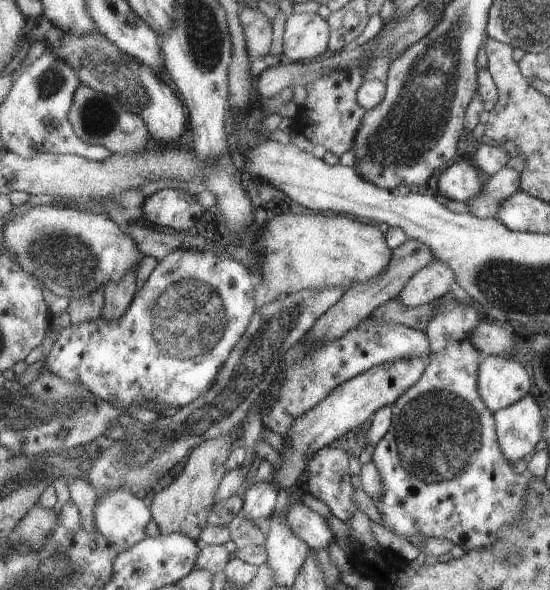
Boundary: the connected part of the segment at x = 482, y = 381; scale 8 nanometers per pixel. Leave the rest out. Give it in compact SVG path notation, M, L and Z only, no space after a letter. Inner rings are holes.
M492 354L481 361L475 387L479 387L483 403L495 413L521 401L529 394L532 383L533 377L526 365Z

